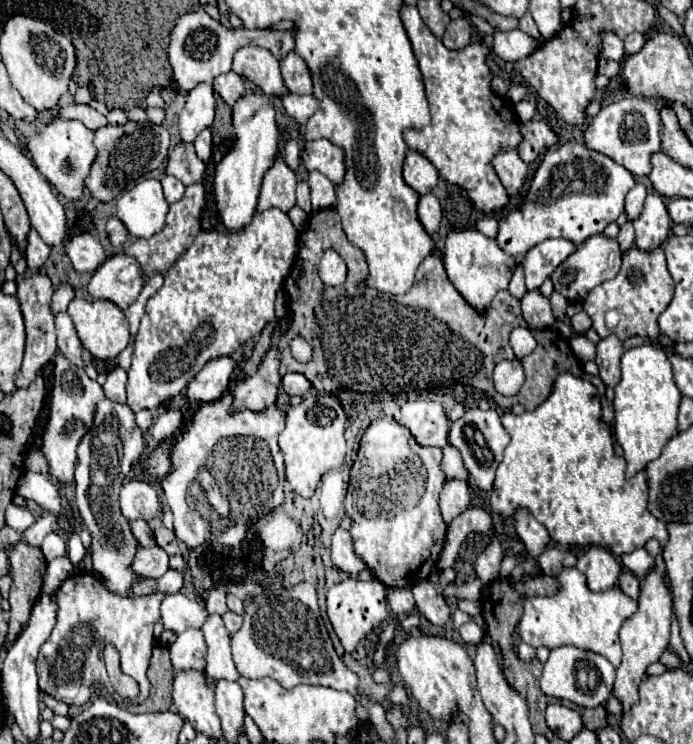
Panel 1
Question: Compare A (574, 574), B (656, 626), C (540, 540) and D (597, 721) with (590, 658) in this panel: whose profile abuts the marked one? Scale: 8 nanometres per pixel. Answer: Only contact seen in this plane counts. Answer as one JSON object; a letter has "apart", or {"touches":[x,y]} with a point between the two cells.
{"A":{"touches":[586,650]},"B":{"touches":[614,681]},"C":"apart","D":{"touches":[584,707]}}

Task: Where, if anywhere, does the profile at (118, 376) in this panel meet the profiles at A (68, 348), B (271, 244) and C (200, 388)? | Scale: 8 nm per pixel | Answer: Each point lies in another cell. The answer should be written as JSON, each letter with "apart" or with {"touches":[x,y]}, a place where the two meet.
{"A":"apart","B":{"touches":[125,388]},"C":"apart"}

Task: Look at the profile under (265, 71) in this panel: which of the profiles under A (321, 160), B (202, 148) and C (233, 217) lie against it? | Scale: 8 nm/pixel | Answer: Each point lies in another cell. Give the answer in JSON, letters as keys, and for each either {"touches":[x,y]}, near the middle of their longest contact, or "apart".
{"A":"apart","B":"apart","C":{"touches":[262,92]}}

